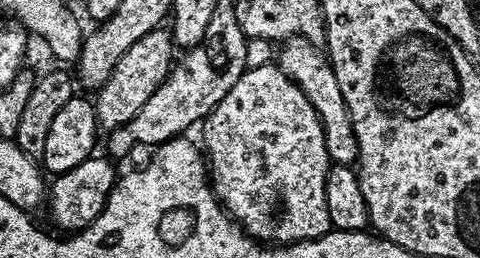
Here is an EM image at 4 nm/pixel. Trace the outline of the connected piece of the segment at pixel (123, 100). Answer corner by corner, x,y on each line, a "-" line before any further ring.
163,27
152,30
149,34
135,41
127,53
116,62
111,77
96,92
97,99
94,100
94,107
97,113
98,126
105,131
125,124
135,117
151,97
151,93
159,87
172,71
175,58
175,44
170,32

